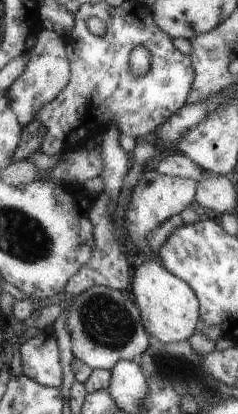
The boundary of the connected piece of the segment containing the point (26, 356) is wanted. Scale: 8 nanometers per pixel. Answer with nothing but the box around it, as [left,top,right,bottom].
[19,329,62,388]

